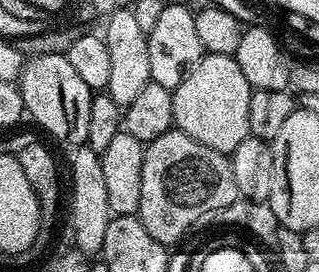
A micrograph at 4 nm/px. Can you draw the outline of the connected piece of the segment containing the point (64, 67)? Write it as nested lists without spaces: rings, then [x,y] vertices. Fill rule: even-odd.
[[[65,54],[30,58],[21,70],[19,86],[28,118],[33,118],[47,134],[54,135],[61,143],[87,144],[87,121],[91,121],[94,92],[83,85]]]

